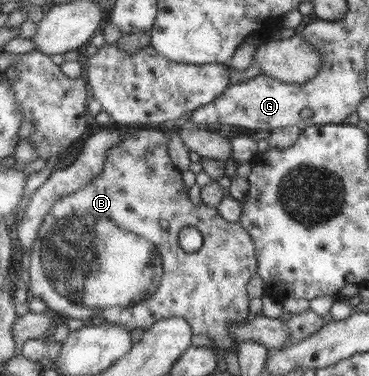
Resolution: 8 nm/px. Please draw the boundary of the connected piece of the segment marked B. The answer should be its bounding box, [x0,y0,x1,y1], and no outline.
[27,129,257,350]

